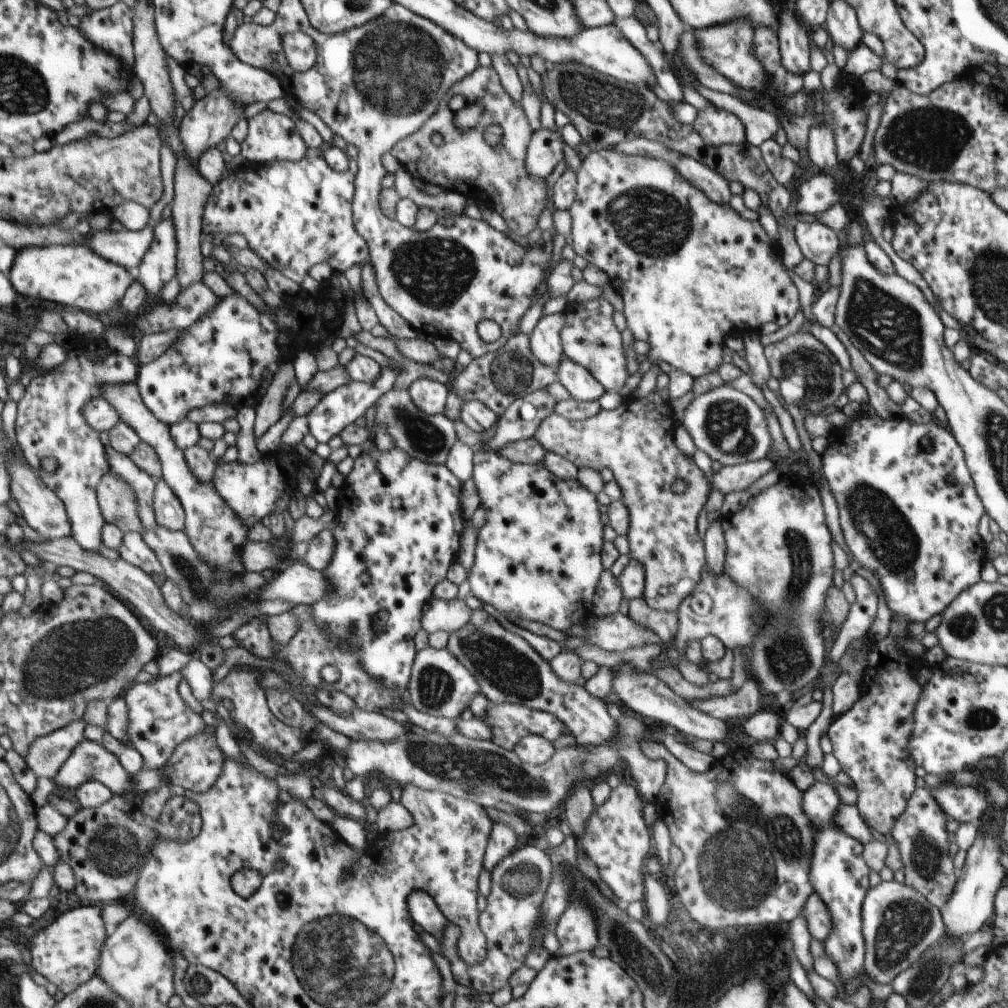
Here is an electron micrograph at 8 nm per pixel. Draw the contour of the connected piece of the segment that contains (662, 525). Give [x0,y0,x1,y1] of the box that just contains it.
[535,388,711,612]

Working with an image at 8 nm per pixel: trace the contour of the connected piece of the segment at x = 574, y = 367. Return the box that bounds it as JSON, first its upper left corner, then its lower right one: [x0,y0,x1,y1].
[556,357,604,401]

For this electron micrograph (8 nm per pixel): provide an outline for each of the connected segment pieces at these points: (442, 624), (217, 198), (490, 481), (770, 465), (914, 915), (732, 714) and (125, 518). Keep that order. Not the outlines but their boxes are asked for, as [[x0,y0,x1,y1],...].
[[422,598,474,634],[204,148,369,284],[467,449,602,633],[712,457,775,496],[862,880,946,984],[686,677,760,723],[98,472,146,533]]

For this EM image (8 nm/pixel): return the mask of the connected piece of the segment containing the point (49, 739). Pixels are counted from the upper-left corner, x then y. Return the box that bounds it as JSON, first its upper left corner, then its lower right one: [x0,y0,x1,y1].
[25,720,87,779]

